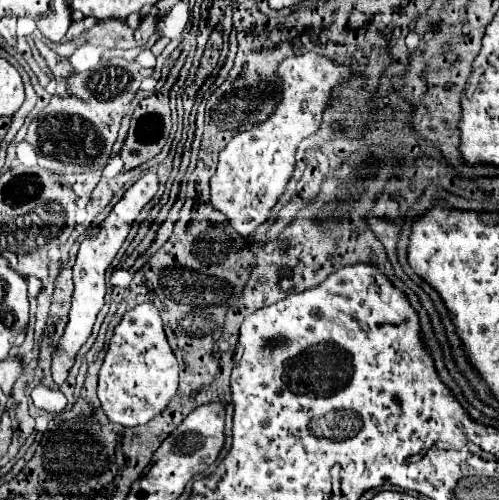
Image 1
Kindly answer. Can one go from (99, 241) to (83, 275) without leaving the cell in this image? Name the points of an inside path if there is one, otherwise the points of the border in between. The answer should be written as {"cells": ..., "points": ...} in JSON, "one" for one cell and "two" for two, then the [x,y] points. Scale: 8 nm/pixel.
{"cells":"one","points":[[88,250],[88,278]]}

